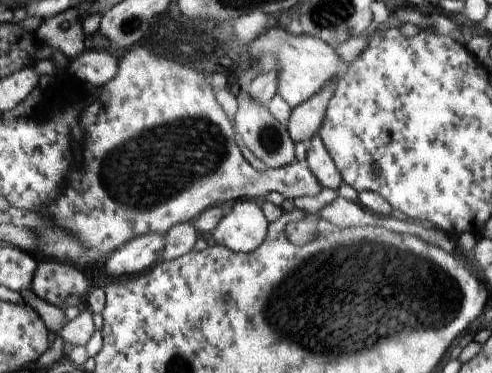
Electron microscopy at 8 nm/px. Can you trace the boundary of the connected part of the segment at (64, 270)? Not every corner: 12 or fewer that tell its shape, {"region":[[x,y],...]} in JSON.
{"region":[[37,263],[32,290],[60,308],[88,290],[78,265]]}

